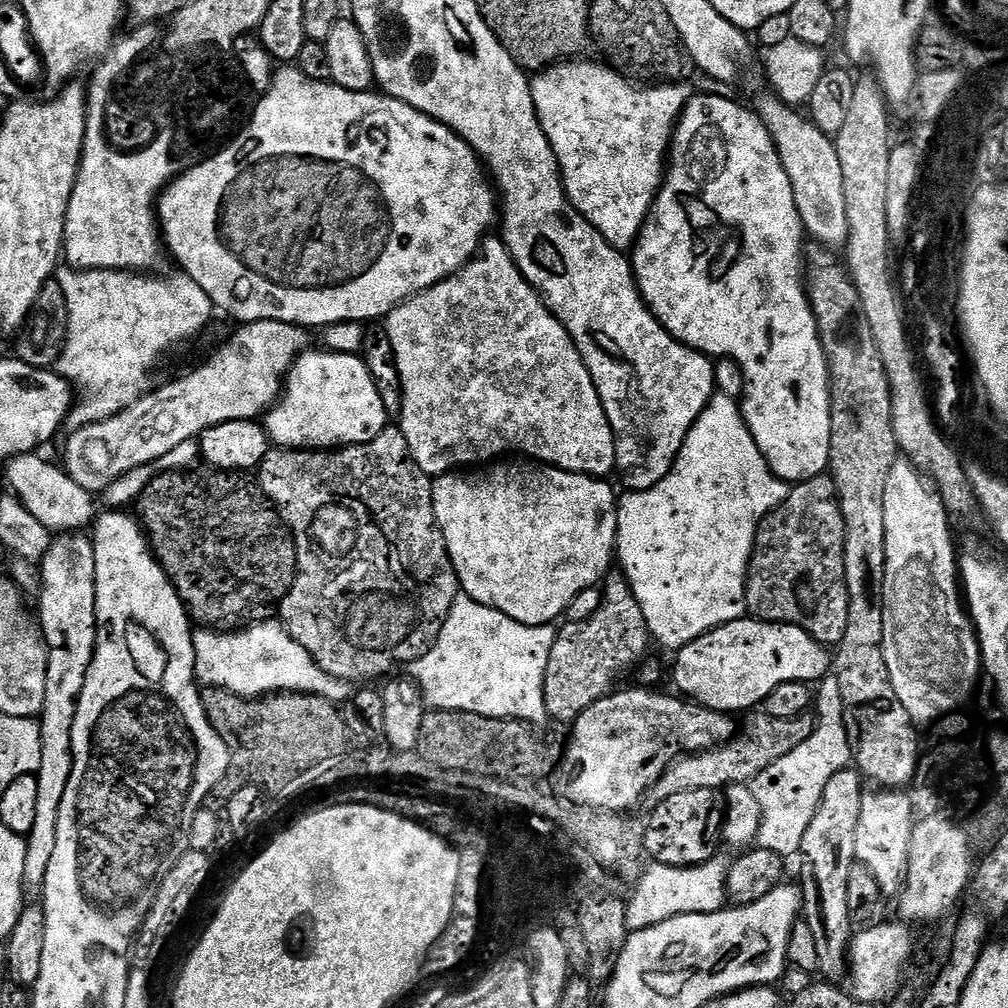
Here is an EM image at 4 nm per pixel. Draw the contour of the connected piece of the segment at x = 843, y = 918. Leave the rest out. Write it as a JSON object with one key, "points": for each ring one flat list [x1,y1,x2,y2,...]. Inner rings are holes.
{"points":[[849,766,838,770,830,782,826,782,826,790,814,818,810,818,810,826,806,826,806,838,802,838,802,846,799,855,804,856,804,865,800,868,802,883,802,895,804,898,803,915,806,917,810,928,814,932,815,941,818,944,819,971,828,976,832,982,840,982,840,979,849,975,849,948,854,935,854,923,851,918,849,899,847,898,847,882,852,864,856,859,856,835,858,834,858,818,862,818,862,798,866,791,866,780,855,767]]}

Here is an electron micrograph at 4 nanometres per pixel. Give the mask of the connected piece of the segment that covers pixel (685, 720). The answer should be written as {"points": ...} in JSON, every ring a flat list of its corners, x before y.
{"points":[[647,687,613,691,591,704,571,725,572,741,566,744,554,773,557,797,569,804,628,814,663,778,669,765,685,754,704,752,728,743,738,731,729,713,701,708,679,695,663,696]]}

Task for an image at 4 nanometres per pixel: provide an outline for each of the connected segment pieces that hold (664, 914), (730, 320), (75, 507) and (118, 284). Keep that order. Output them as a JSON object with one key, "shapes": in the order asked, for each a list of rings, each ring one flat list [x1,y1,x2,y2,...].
{"shapes":[[[717,858,699,864,693,868,671,868,665,864,653,863,645,868,644,875,635,881,636,893,632,897,627,897,628,906,628,931,629,933,637,932,643,928,654,926,658,922,666,922,675,916,682,914,694,914,695,912,718,912,725,907,728,900,727,876,729,870,729,861,723,858]],[[696,96,689,99,684,113,676,123,676,131,672,134,672,147,666,161,664,182,656,193,656,201,652,204,644,222,644,229,630,252,630,263,636,277,636,285,641,298,648,305,649,311,657,322,681,344,704,353,709,358,728,357,736,360,743,369,745,385,752,390,752,404,744,404,742,411,748,424,750,434,754,434,754,442,758,442,758,450,766,458,770,470,779,480,795,486,801,480,809,480,815,476,823,476,829,471,830,458,830,418,832,417,832,387,828,385,828,363,824,346,812,307,808,301,808,289,804,287,804,257,806,255,806,233,802,218,795,206,794,190,791,189,790,178,779,160,778,150,772,141,763,121,750,107,743,108,724,96]],[[40,454,13,456,7,461,8,484,26,510,53,534,67,534,87,529,98,515,98,504,93,493,87,492,74,478,70,478,59,463,51,464]],[[64,266,59,269,58,279,62,286,62,294,66,294,68,333,64,339,64,348,61,350,60,357,58,358,58,362,54,365,54,368,65,380,78,389,78,399,73,403,72,411,69,412,66,421,69,429,75,430,84,428,87,424,102,422,106,418,118,414,123,408,129,408,136,400,147,396,149,392,153,391,154,383,152,384,152,375,155,374,156,367,163,362,164,355,166,355,171,348,176,348,179,344,184,344,187,340,194,339,195,336,211,322,212,312,214,313,212,299,206,294,206,290,202,290,202,286,198,286,198,282,194,282,194,278,183,274,175,274,176,276,168,276,163,280,160,276,152,275,156,274,141,274,136,270,119,272,113,268,85,268,81,270,71,266]]]}

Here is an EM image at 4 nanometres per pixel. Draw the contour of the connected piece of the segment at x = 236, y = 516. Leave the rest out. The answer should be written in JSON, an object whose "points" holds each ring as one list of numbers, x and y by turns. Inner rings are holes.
{"points":[[197,470,161,471,161,476,156,476,144,485,144,492,134,504,134,512,138,517,150,545,150,551,160,565,164,568,168,579,176,588,180,601,188,609,188,615,193,625,200,628,211,628,213,632,230,632,243,629,245,626,262,624,273,615,274,609,296,580,296,546,292,531,284,524,271,500,266,497,258,487,255,479,247,480,247,475,238,472,221,472,219,470]]}

